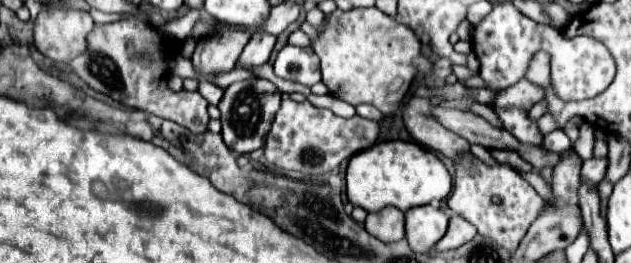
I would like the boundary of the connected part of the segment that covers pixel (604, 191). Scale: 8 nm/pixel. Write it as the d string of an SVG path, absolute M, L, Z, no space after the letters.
M605 178L598 185L599 196L601 199L600 213L605 220L607 216L608 200L612 193L612 190L613 190L613 186L610 185L610 183L608 183L608 181L606 181Z

